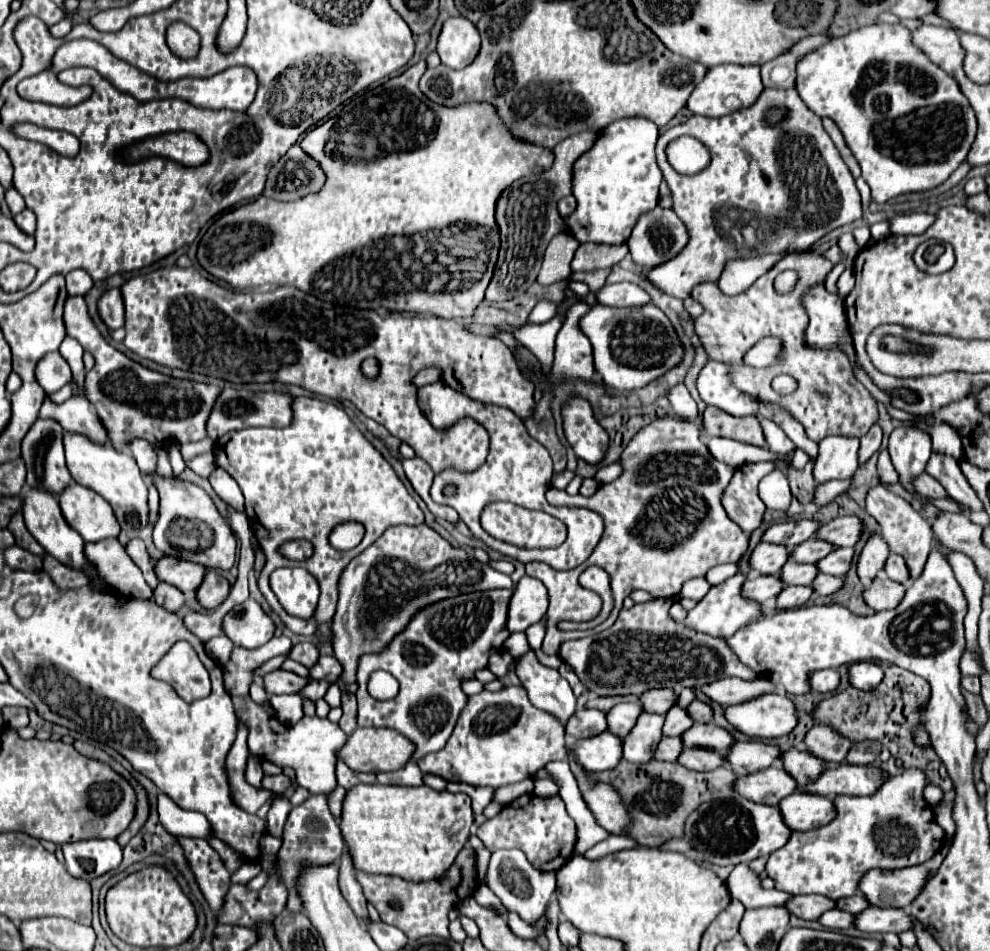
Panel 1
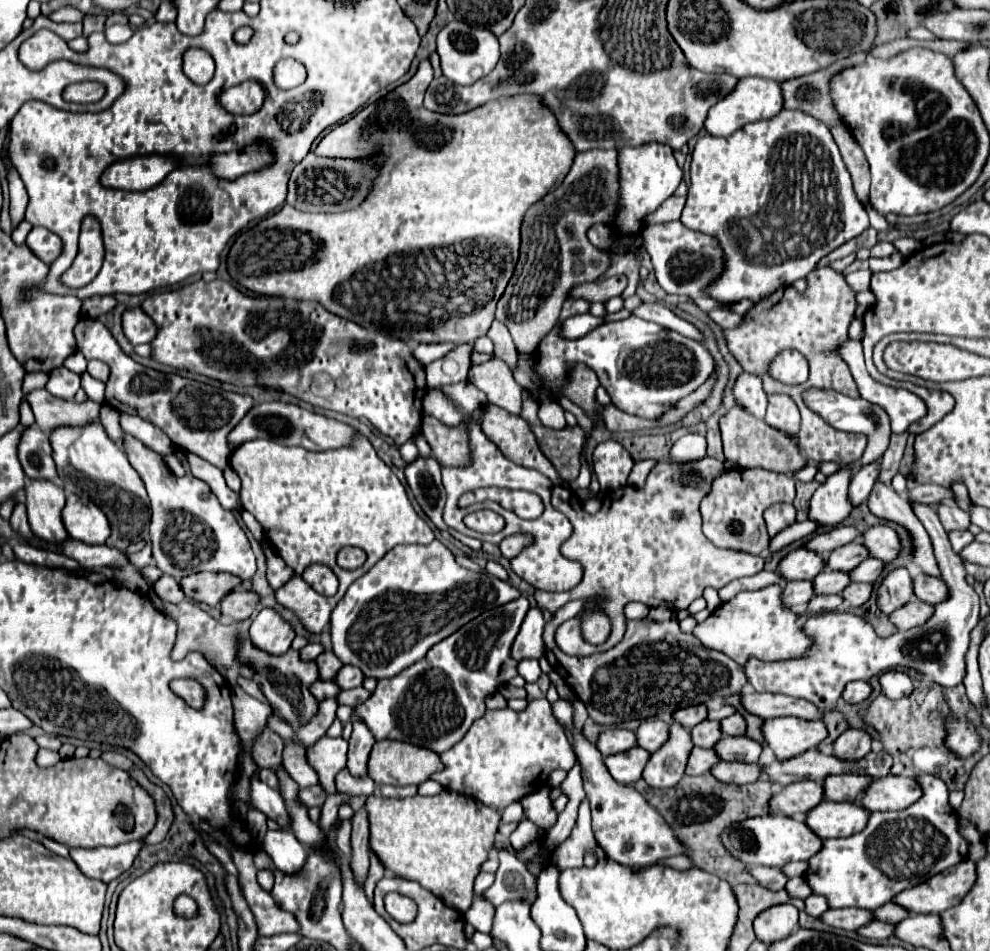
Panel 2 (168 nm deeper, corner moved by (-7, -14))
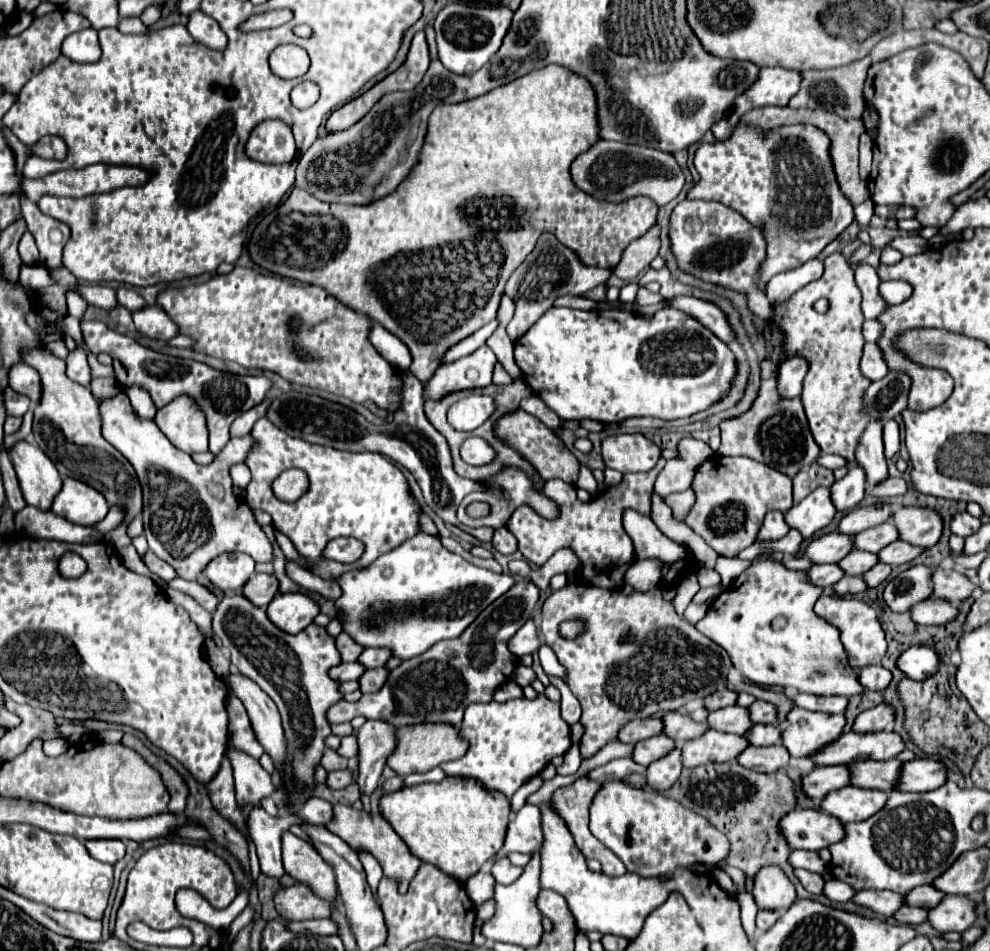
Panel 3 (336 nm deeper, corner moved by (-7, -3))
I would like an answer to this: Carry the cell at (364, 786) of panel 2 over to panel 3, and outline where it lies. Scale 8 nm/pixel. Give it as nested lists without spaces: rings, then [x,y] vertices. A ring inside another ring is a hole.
[[[325,750],[325,754],[323,754],[323,758],[321,758],[321,764],[323,764],[323,768],[327,770],[327,772],[331,772],[331,770],[345,770],[347,768],[347,758],[341,758],[335,750]]]

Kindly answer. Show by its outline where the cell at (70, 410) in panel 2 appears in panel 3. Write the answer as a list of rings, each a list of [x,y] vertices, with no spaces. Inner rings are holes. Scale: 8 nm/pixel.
[[[17,364],[11,368],[9,372],[9,386],[21,394],[25,394],[33,404],[39,404],[41,400],[41,378],[37,374],[35,368],[27,366],[27,364]]]

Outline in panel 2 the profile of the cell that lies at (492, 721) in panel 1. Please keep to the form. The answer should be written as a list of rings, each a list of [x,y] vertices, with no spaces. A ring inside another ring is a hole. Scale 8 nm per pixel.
[[[547,699],[529,701],[525,711],[499,709],[487,711],[467,731],[461,743],[441,755],[445,769],[431,779],[449,791],[471,795],[485,805],[503,811],[513,801],[539,791],[547,785],[549,773],[555,769],[569,771],[575,765],[573,749],[563,733],[563,727],[553,719],[553,707]]]

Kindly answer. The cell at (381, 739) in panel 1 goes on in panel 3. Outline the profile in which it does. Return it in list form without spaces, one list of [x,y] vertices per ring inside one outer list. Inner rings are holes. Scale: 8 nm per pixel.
[[[417,724],[417,726],[401,726],[397,728],[397,746],[393,754],[387,758],[387,766],[399,776],[409,776],[413,772],[429,772],[431,768],[459,760],[467,752],[465,740],[457,736],[457,728],[449,728],[449,724]]]

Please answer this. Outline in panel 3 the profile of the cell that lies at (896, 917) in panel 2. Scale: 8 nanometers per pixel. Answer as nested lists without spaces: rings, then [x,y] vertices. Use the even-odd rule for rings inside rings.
[[[919,886],[919,888],[913,888],[905,894],[905,904],[907,906],[923,906],[923,908],[933,908],[937,904],[937,900],[941,900],[945,894],[943,892],[937,892],[933,890],[933,886]]]

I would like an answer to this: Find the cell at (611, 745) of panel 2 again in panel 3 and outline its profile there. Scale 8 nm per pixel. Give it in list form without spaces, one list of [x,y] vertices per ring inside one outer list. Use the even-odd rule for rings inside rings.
[[[643,718],[643,720],[627,722],[619,730],[619,740],[635,744],[637,740],[645,740],[655,734],[661,734],[661,720],[659,718]]]

